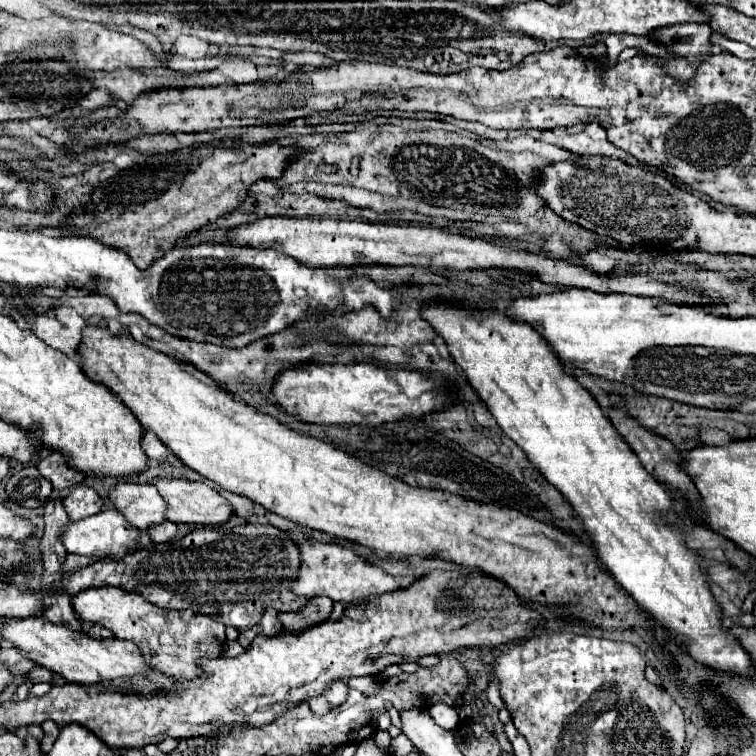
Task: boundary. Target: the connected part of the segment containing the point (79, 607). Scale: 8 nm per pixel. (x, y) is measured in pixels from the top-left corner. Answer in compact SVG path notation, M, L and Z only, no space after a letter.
M116 587L82 591L78 599L72 599L72 607L82 621L98 623L110 629L116 639L134 641L140 647L146 663L158 667L162 673L178 681L204 677L204 669L198 665L198 661L202 657L220 657L222 645L226 641L224 625L208 615L198 615L194 611L168 611L166 619L164 609L154 607L140 595L118 591Z

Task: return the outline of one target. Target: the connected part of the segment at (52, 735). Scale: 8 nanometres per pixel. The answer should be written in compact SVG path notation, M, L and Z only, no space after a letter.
M44 721L42 731L44 731L44 739L40 741L40 747L42 747L42 753L48 753L50 747L54 745L58 733L60 733L60 727L54 721Z

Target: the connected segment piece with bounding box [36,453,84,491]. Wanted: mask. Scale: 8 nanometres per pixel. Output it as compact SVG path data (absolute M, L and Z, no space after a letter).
M50 453L48 457L40 459L38 465L36 465L36 469L40 471L40 475L44 479L48 479L52 483L54 491L62 491L62 489L74 487L74 485L78 485L78 483L84 481L84 475L80 471L68 469L66 461L58 453Z

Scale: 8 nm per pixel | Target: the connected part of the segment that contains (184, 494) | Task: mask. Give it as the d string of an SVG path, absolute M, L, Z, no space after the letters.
M160 479L154 483L168 503L168 519L190 525L224 525L234 515L232 505L206 483Z

